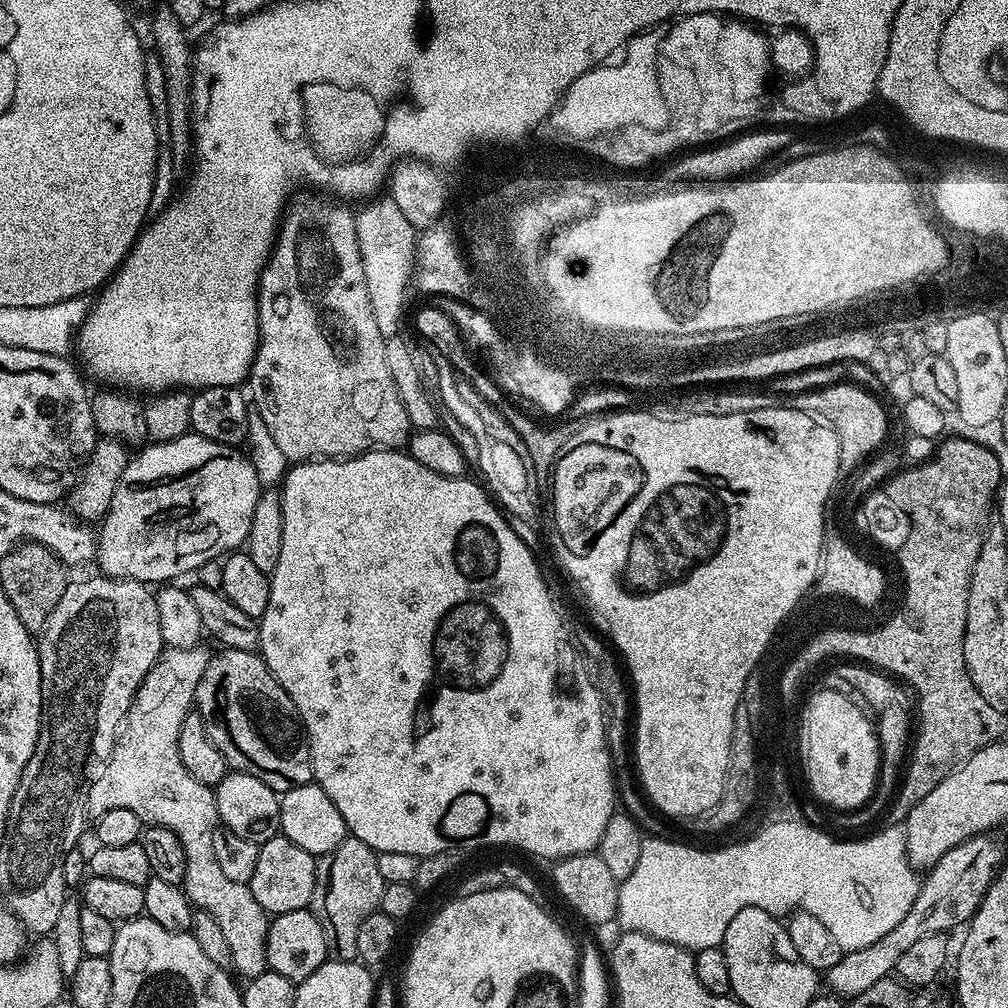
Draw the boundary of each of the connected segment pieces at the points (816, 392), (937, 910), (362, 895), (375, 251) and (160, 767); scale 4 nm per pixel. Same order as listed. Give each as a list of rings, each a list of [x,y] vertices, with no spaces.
[[[845,382],[826,385],[825,388],[814,389],[811,392],[785,395],[782,404],[785,408],[793,408],[808,416],[815,416],[831,426],[833,433],[840,438],[841,449],[846,450],[847,467],[849,464],[852,470],[856,470],[888,436],[888,412],[880,405],[880,398],[859,384]]]
[[[979,834],[970,837],[942,854],[938,862],[927,869],[918,890],[918,898],[914,898],[914,906],[910,906],[906,918],[902,918],[902,922],[898,922],[898,926],[894,926],[886,938],[878,938],[878,942],[853,952],[844,952],[840,960],[828,968],[826,979],[832,987],[829,989],[841,998],[863,994],[870,986],[874,986],[874,982],[893,975],[898,958],[902,958],[903,952],[913,942],[918,942],[918,938],[926,938],[926,934],[938,932],[948,934],[951,928],[959,924],[960,927],[967,925],[1005,863],[1004,852],[992,836]]]
[[[349,835],[332,852],[316,862],[316,881],[311,907],[320,918],[328,951],[335,959],[355,961],[358,957],[358,926],[380,907],[384,879],[378,874],[376,852],[357,836]]]
[[[384,198],[384,200],[373,199],[371,202],[373,204],[368,204],[365,206],[361,212],[357,211],[355,213],[356,217],[356,233],[358,234],[358,250],[362,254],[362,274],[366,274],[366,294],[370,294],[370,310],[374,310],[374,323],[377,324],[378,330],[384,335],[385,338],[390,336],[399,336],[401,335],[402,329],[400,329],[400,323],[404,320],[404,303],[408,300],[408,284],[413,283],[414,273],[416,271],[416,250],[417,250],[417,241],[418,241],[418,232],[417,229],[413,228],[410,222],[406,220],[402,211],[395,205],[395,202],[390,198]]]
[[[204,646],[194,648],[173,648],[165,647],[160,654],[160,659],[146,674],[142,686],[132,699],[132,705],[124,719],[122,731],[117,735],[111,745],[112,753],[100,772],[96,781],[89,783],[86,788],[86,812],[89,817],[95,818],[106,814],[106,810],[134,810],[138,814],[141,825],[151,826],[161,824],[174,834],[182,842],[182,850],[186,854],[186,878],[183,882],[183,889],[188,899],[199,911],[208,912],[222,926],[222,934],[226,937],[226,943],[230,945],[230,958],[232,968],[237,977],[251,978],[262,974],[268,968],[266,962],[266,934],[268,933],[269,913],[265,912],[262,906],[258,906],[258,898],[254,898],[251,887],[242,882],[234,882],[222,874],[218,862],[214,858],[214,830],[218,827],[216,815],[216,794],[209,785],[199,784],[192,777],[190,770],[182,762],[178,754],[178,734],[182,730],[182,722],[186,714],[193,711],[198,682],[202,674],[206,674],[206,666],[210,659],[210,652]]]

